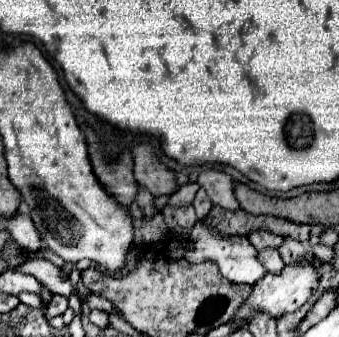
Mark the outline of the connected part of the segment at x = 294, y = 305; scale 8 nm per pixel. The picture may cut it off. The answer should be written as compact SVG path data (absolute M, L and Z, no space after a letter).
M311 256L311 260L299 260L293 262L289 266L285 266L279 274L267 272L261 280L257 280L257 284L253 284L253 292L247 298L247 302L239 308L239 312L233 318L239 320L247 320L251 316L253 310L263 310L269 312L271 316L279 316L279 314L287 314L287 312L295 312L299 310L317 290L319 286L319 274L317 274L317 260Z

